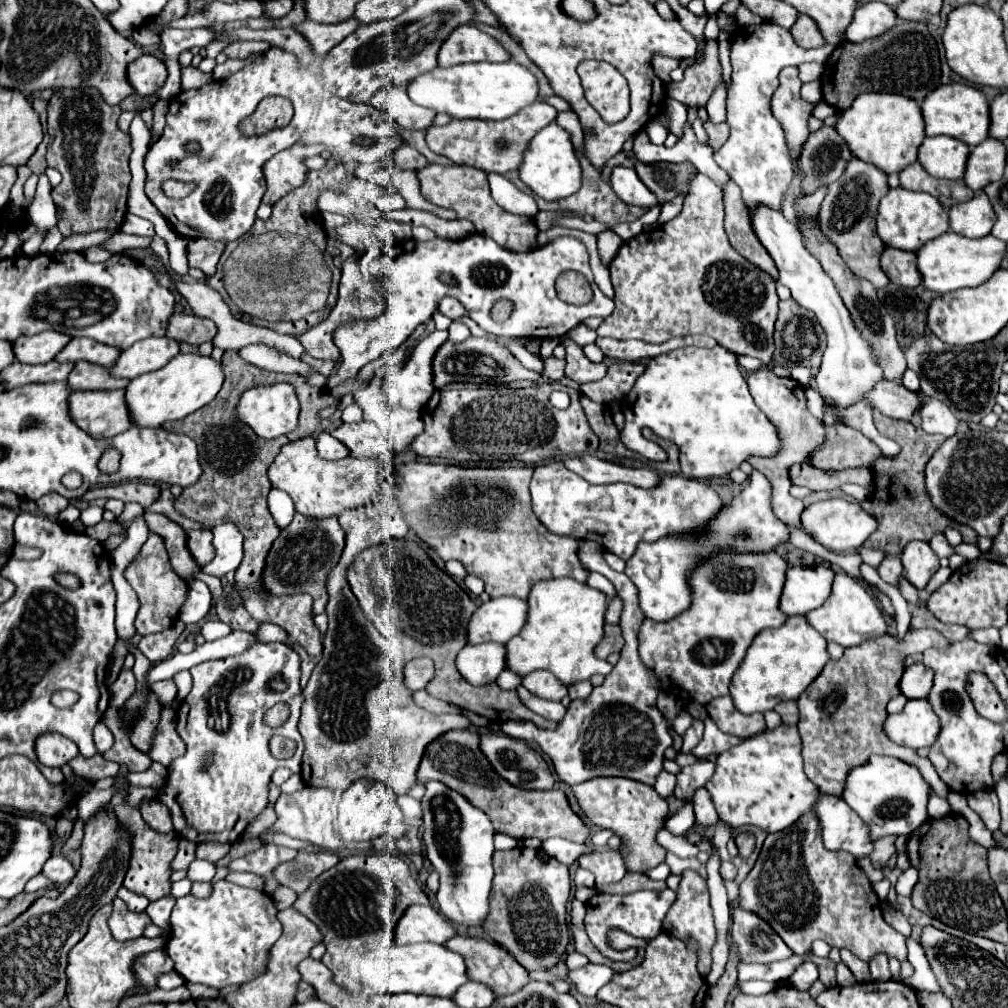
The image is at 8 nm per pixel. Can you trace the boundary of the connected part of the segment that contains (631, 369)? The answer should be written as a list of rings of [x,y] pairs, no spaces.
[[[614,362],[608,368],[608,376],[604,376],[598,382],[588,382],[588,384],[580,384],[580,392],[584,396],[588,396],[592,402],[610,402],[614,398],[622,398],[626,396],[636,378],[646,370],[644,364],[638,362]]]

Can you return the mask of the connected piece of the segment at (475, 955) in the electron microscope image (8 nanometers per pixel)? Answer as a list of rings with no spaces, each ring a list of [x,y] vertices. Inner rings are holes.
[[[454,936],[452,940],[446,942],[446,946],[452,948],[454,952],[462,952],[462,956],[468,964],[468,978],[474,982],[488,984],[496,992],[496,996],[512,994],[530,982],[528,972],[514,960],[514,956],[494,942],[488,942],[484,938],[474,938],[474,936]]]

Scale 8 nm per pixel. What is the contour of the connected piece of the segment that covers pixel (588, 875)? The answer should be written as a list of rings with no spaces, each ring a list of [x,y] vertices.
[[[578,868],[576,874],[574,874],[574,884],[576,884],[576,886],[594,888],[594,876],[592,876],[592,872],[588,872],[588,870],[584,870],[584,868]]]

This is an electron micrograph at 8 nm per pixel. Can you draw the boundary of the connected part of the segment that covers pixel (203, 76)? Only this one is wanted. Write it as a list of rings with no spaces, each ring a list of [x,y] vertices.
[[[181,65],[181,89],[183,91],[198,89],[205,84],[212,82],[212,73],[201,72],[198,68],[193,66],[184,67]]]

